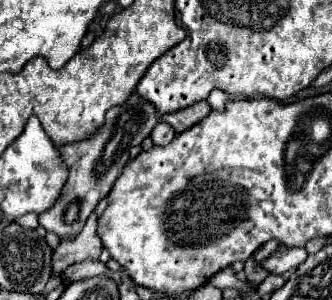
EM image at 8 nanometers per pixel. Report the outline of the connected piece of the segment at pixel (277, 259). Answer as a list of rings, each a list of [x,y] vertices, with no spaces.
[[[281,248],[263,262],[263,268],[267,268],[271,274],[285,274],[297,270],[303,260],[307,260],[305,248]]]

